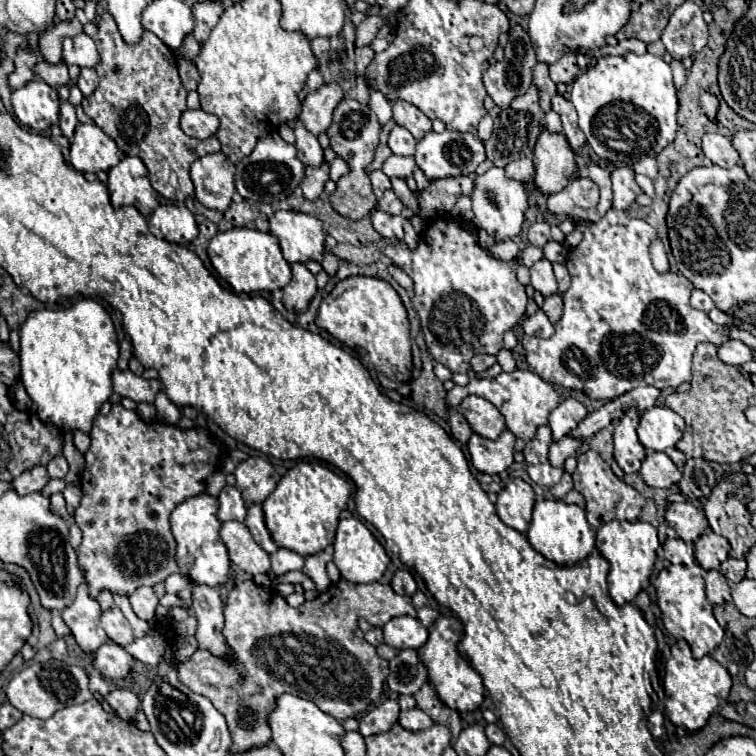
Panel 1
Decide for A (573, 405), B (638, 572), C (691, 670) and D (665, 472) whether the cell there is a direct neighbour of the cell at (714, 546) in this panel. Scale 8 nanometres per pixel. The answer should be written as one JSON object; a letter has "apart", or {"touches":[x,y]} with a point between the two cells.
{"A":"apart","B":"apart","C":"apart","D":"apart"}

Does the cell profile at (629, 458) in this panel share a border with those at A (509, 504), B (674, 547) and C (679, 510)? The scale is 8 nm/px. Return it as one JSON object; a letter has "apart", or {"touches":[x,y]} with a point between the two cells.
{"A":"apart","B":"apart","C":"apart"}

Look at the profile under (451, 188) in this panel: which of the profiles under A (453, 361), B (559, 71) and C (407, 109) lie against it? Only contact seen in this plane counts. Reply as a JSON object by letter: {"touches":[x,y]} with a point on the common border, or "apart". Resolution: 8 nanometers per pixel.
{"A":{"touches":[440,216]},"B":"apart","C":"apart"}

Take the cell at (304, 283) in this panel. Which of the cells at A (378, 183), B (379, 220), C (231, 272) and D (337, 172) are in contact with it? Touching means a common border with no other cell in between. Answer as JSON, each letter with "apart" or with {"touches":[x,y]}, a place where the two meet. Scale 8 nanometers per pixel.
{"A":"apart","B":"apart","C":{"touches":[289,280]},"D":"apart"}

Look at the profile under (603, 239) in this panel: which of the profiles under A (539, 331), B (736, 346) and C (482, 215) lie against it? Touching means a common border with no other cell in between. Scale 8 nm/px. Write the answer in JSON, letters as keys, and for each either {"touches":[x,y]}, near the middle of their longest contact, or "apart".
{"A":{"touches":[542,337]},"B":{"touches":[724,343]},"C":"apart"}

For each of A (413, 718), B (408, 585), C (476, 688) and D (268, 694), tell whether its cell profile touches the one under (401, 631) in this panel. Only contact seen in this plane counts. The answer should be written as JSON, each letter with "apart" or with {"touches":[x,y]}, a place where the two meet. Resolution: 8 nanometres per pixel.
{"A":"apart","B":"apart","C":{"touches":[427,639]},"D":{"touches":[399,615]}}

